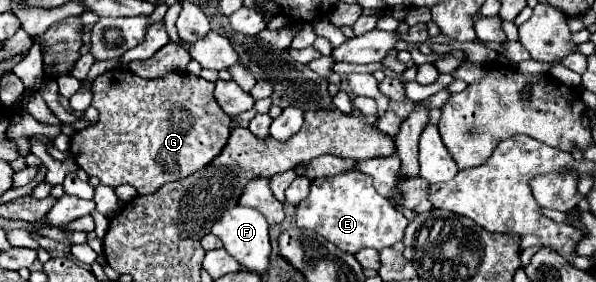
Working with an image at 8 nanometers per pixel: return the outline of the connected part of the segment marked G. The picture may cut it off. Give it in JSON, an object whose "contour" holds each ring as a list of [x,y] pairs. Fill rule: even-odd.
{"contour":[[[112,69],[112,71],[102,73],[102,75],[98,75],[98,77],[94,79],[92,93],[94,93],[92,105],[98,109],[100,119],[98,119],[96,125],[86,127],[86,129],[74,133],[74,137],[70,139],[70,151],[72,151],[74,159],[76,159],[76,163],[78,163],[88,175],[98,177],[100,183],[102,183],[102,185],[108,185],[108,187],[118,187],[118,185],[128,183],[128,185],[136,187],[138,195],[156,193],[164,183],[168,183],[168,181],[180,181],[180,179],[184,179],[184,177],[194,175],[198,169],[206,167],[206,165],[224,149],[224,145],[226,145],[226,141],[228,141],[228,137],[230,137],[230,115],[226,115],[226,113],[222,113],[222,109],[218,109],[218,103],[214,101],[214,83],[208,83],[208,81],[204,81],[204,79],[200,79],[200,77],[190,75],[190,73],[170,73],[170,75],[162,77],[162,79],[142,79],[142,77],[134,75],[132,71]]]}

